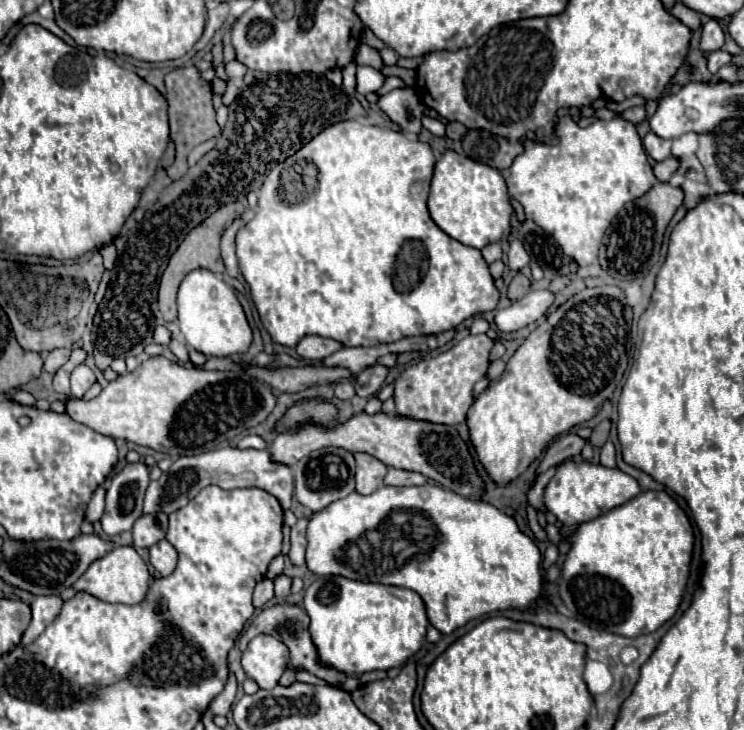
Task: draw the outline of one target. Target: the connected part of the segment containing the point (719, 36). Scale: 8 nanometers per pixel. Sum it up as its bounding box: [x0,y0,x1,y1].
[701,20,723,52]

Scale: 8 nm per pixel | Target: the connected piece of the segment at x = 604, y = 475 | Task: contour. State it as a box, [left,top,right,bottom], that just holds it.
[545,460,637,534]

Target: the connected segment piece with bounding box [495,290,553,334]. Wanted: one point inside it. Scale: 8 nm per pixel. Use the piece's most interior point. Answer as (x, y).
(530, 308)

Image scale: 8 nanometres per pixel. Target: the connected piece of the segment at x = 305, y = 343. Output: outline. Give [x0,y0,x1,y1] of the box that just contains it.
[295,336,341,360]

